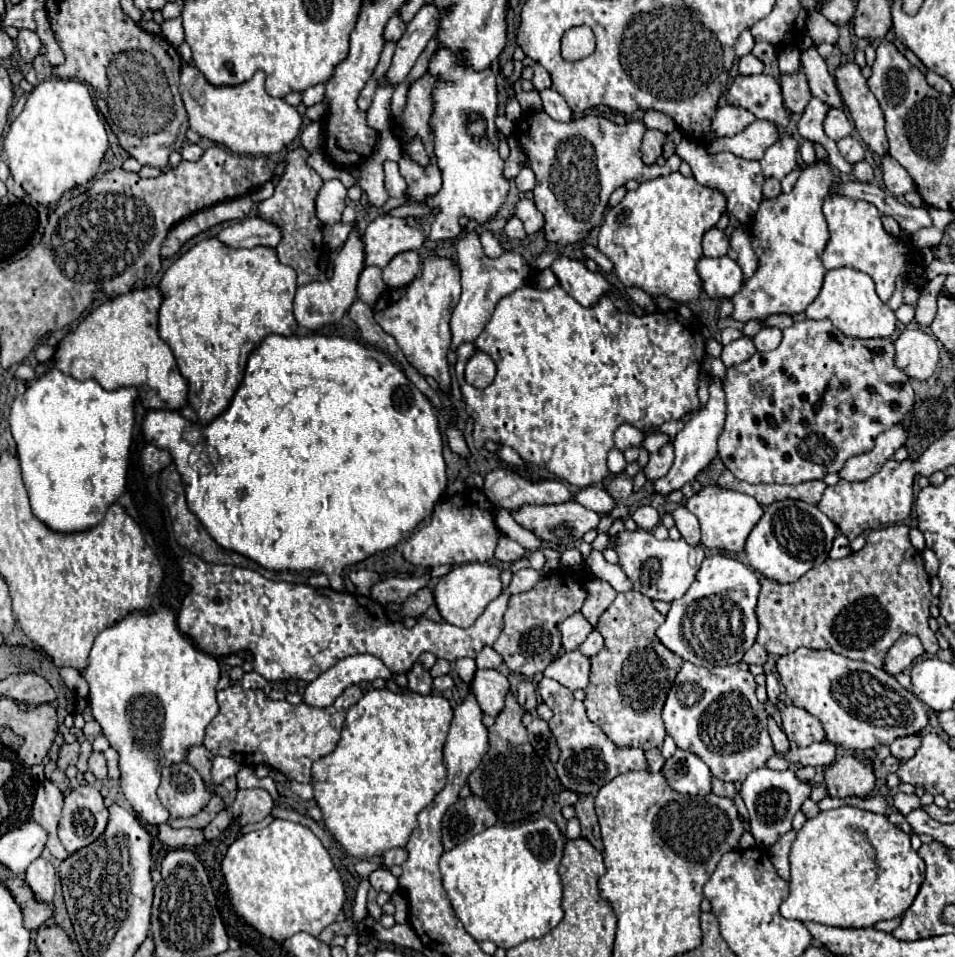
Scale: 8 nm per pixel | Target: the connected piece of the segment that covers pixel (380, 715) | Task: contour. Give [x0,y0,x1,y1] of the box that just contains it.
[312,687,452,859]

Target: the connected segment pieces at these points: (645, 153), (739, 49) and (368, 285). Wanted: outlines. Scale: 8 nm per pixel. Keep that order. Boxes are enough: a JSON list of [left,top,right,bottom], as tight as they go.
[[642,129,666,165],[734,29,754,57],[358,267,384,305]]

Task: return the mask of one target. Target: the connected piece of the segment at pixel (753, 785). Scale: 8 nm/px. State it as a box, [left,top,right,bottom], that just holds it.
[742,767,812,847]

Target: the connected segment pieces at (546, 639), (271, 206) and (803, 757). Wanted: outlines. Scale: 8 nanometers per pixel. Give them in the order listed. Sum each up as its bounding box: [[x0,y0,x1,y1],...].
[[492,571,588,677],[260,147,324,285],[786,741,836,765]]

